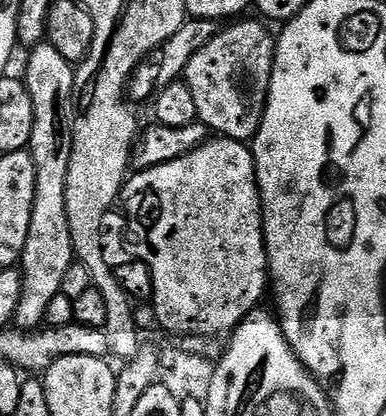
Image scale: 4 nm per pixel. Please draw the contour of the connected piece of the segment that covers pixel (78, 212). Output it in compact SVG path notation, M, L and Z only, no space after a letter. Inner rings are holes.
M132 24L132 28L124 32L124 36L114 33L105 61L90 89L90 99L86 104L88 109L77 118L76 125L72 128L72 148L70 144L66 152L66 222L70 226L72 250L75 259L84 263L84 268L92 279L89 281L100 291L102 298L106 298L104 331L108 334L108 346L111 355L121 356L121 361L124 362L142 347L142 340L136 333L136 316L132 313L128 292L112 273L108 256L104 253L104 219L107 218L112 203L121 199L142 124L136 121L136 112L131 108L131 103L120 103L126 100L126 89L136 68L145 58L161 49L177 32L176 24L140 24L140 32L136 32L136 24Z

